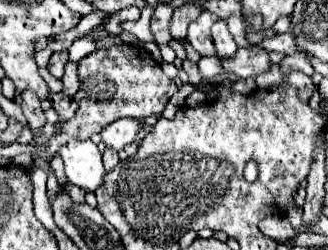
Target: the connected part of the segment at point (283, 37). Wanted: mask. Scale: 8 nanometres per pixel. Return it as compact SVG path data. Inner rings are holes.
M285 32L285 34L277 34L275 38L263 40L259 46L271 50L271 52L279 52L283 56L295 56L295 54L305 54L305 50L297 50L297 44L293 42L293 34Z

